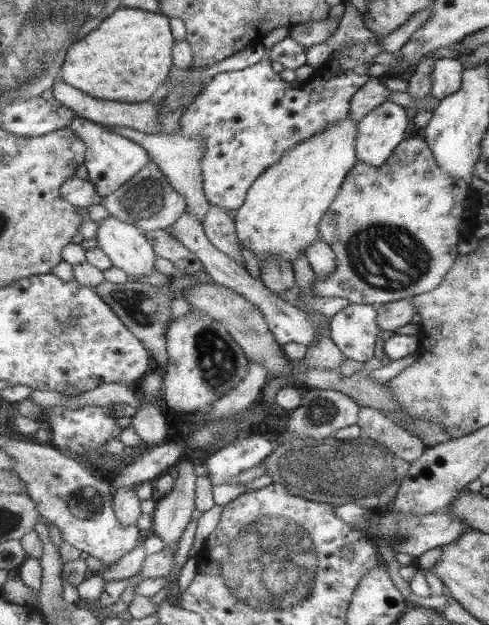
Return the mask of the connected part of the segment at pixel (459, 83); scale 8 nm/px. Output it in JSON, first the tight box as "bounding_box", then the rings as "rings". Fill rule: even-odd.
{"bounding_box":[432,58,465,101],"rings":[[[440,58],[434,74],[434,91],[432,95],[440,101],[460,92],[464,88],[465,66],[464,60]]]}

